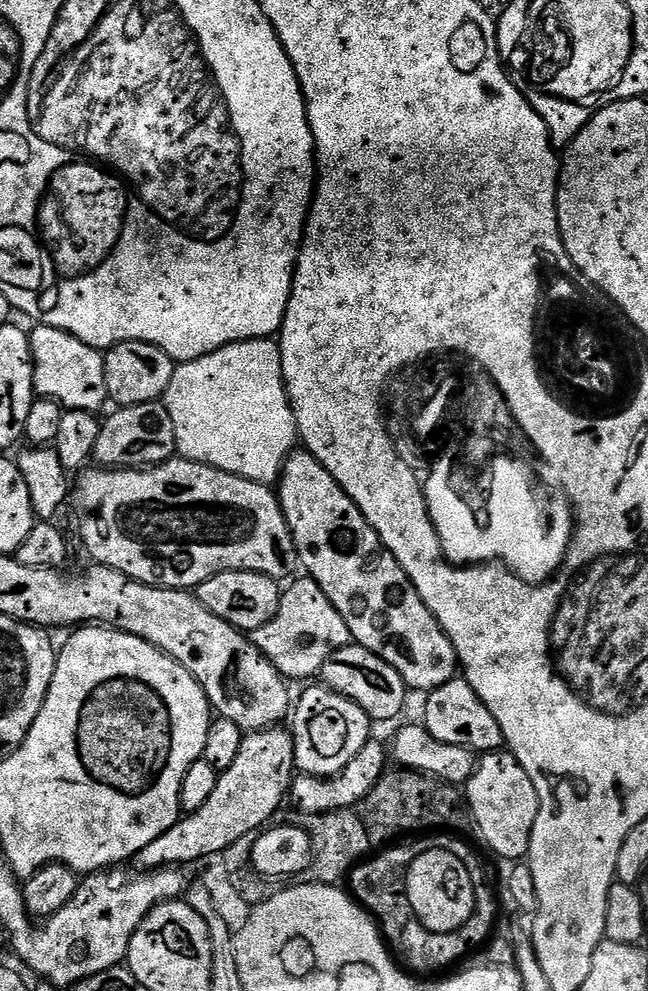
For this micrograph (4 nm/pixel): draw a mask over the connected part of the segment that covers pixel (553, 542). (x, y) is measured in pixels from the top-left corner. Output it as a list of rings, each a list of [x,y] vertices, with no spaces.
[[[496,456],[493,464],[490,530],[500,536],[499,563],[527,584],[542,584],[545,580],[551,580],[568,553],[568,543],[574,531],[574,509],[567,496],[559,491],[551,492],[542,481],[536,480],[526,461],[515,460],[512,456]]]

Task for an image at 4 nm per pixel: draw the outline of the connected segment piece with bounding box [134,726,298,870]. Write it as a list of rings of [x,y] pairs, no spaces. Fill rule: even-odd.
[[[277,726],[247,733],[238,749],[238,758],[234,758],[234,763],[225,772],[217,775],[214,794],[210,794],[206,806],[177,820],[173,828],[154,838],[150,846],[142,846],[134,858],[134,864],[140,870],[159,870],[165,866],[192,864],[215,852],[216,855],[224,853],[231,844],[238,842],[238,838],[252,836],[271,821],[268,819],[289,795],[297,772],[296,751],[287,727]]]

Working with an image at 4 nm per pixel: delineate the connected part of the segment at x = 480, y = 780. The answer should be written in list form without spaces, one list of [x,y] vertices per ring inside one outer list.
[[[507,750],[483,753],[477,759],[476,769],[466,785],[466,803],[470,813],[471,823],[476,824],[482,839],[488,843],[488,848],[496,856],[501,856],[507,862],[516,862],[527,857],[530,846],[530,834],[534,830],[534,822],[538,818],[538,790],[534,790],[534,782],[530,782],[530,774],[522,770],[518,758],[514,758]]]

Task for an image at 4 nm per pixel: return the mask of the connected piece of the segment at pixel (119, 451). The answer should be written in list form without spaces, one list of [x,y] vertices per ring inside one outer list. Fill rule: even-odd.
[[[162,402],[117,407],[115,411],[109,420],[101,423],[94,457],[97,465],[105,468],[151,468],[177,455],[174,421]]]

